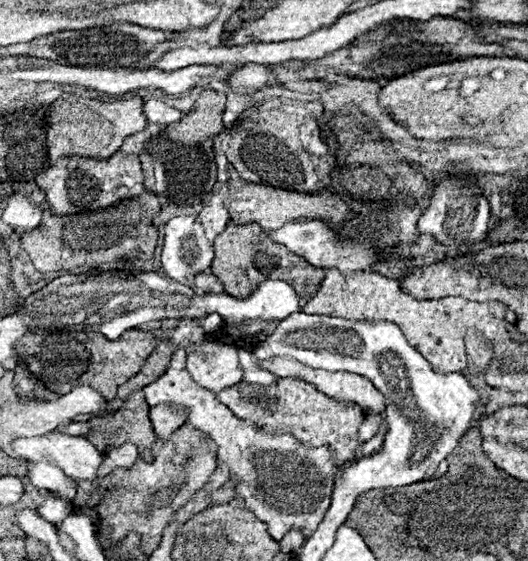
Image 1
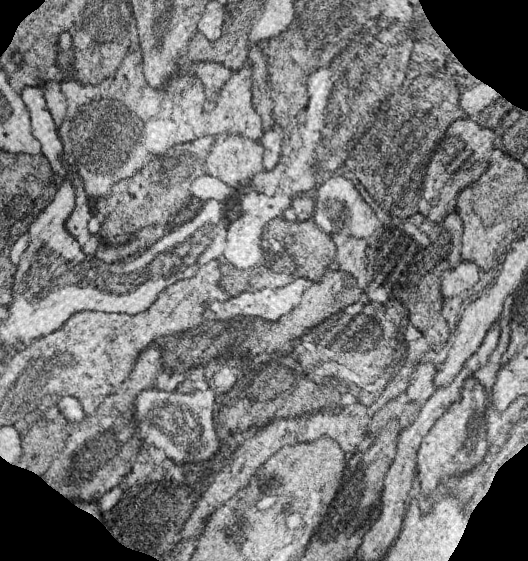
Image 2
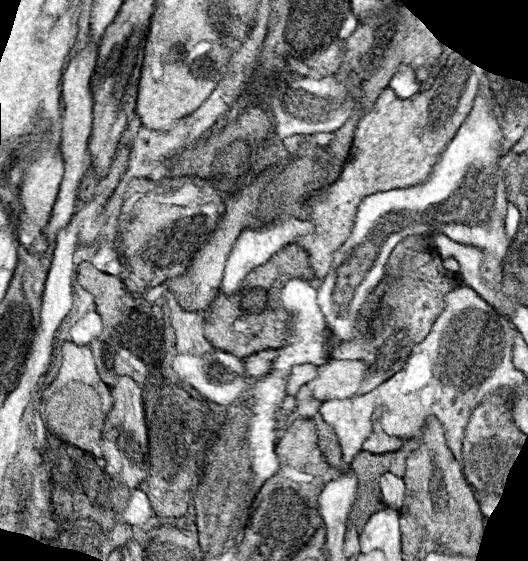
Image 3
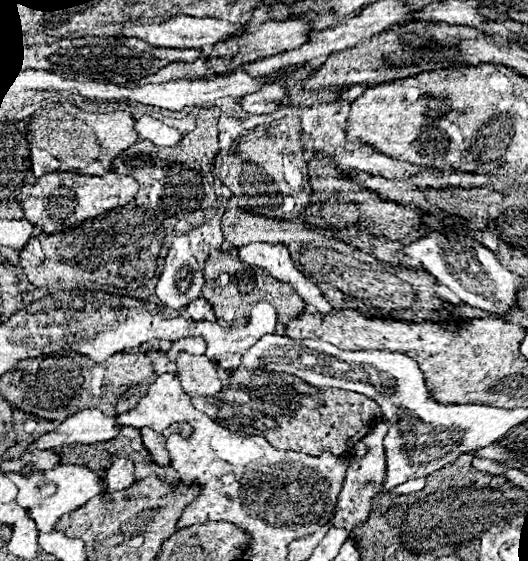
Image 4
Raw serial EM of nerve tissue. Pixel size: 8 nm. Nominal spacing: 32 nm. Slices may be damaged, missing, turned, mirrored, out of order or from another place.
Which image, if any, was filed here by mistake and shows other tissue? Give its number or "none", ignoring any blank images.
none

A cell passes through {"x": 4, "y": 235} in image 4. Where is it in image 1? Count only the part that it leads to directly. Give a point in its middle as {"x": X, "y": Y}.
{"x": 21, "y": 213}

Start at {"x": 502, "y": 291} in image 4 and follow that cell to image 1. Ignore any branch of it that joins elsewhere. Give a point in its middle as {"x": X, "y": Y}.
{"x": 459, "y": 217}

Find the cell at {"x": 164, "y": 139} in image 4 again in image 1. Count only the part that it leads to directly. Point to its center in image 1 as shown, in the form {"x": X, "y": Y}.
{"x": 158, "y": 112}

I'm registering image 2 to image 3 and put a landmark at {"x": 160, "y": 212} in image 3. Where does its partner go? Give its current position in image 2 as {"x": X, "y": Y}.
{"x": 353, "y": 363}

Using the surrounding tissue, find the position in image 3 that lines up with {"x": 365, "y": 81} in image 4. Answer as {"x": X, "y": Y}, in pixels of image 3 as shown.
{"x": 129, "y": 114}

